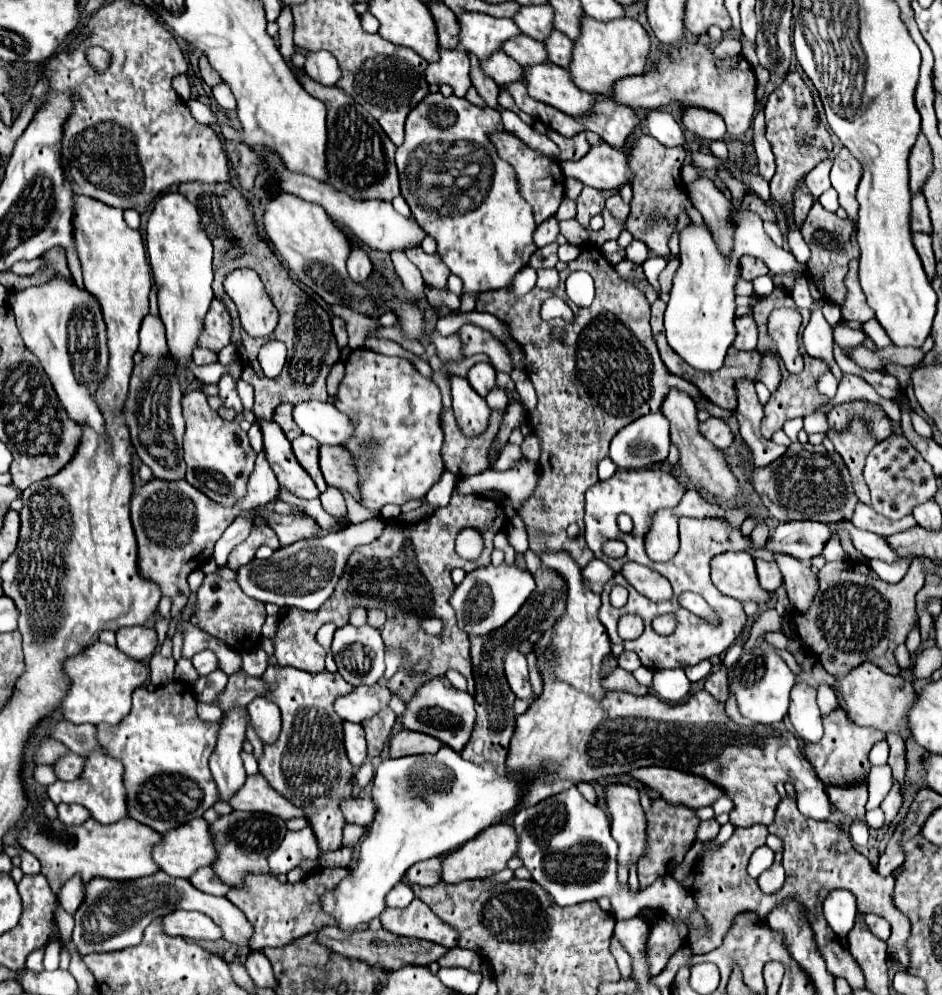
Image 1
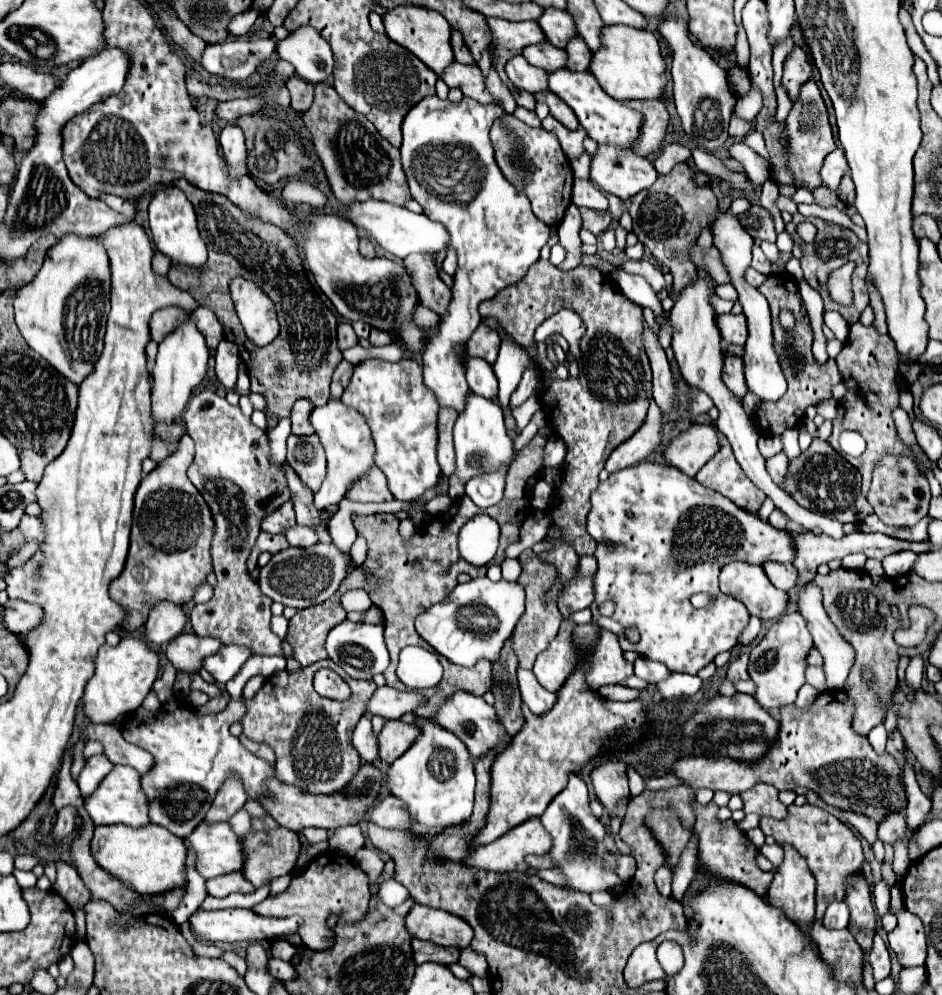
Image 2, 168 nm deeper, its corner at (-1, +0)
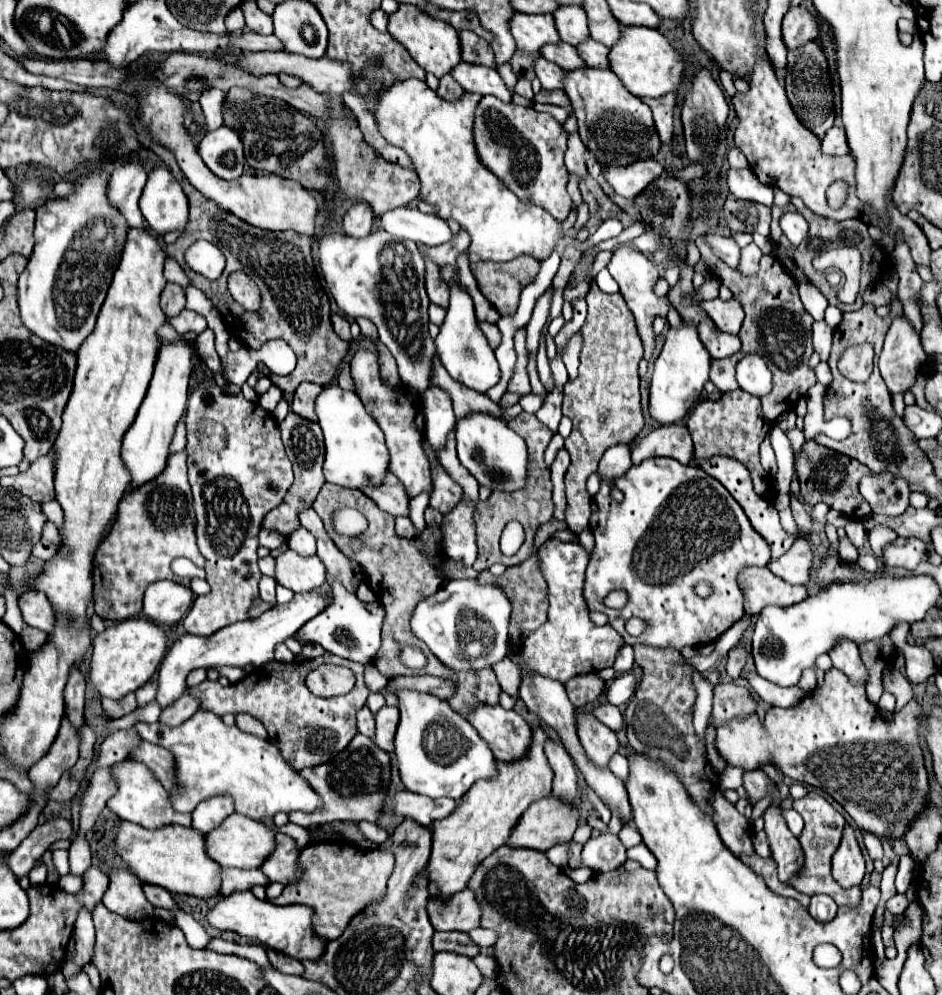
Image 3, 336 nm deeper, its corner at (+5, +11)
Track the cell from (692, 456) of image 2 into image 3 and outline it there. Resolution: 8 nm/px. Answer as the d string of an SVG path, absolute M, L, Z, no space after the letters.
M675 423L657 427L647 437L639 439L631 451L631 461L633 465L639 465L649 457L673 457L679 463L689 465L691 455L693 441L689 437L689 431L683 423Z

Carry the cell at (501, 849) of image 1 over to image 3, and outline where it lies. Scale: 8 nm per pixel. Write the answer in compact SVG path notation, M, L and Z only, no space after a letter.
M545 797L537 803L533 803L523 817L519 819L519 823L515 825L507 845L511 847L529 847L529 849L537 849L537 851L547 851L557 843L567 843L573 839L573 833L579 825L581 819L581 809L575 805L565 805L565 801L561 801L559 797Z

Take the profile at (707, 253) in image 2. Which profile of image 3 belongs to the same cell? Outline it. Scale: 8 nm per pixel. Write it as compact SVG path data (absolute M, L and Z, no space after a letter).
M697 237L697 247L701 255L707 259L705 265L711 271L711 275L719 277L719 281L733 291L733 297L745 309L745 321L739 331L739 337L743 339L741 351L729 359L711 359L709 379L717 385L717 389L721 389L721 369L733 369L733 363L745 357L745 353L761 353L761 357L765 357L769 371L773 373L773 389L761 399L763 413L769 421L775 421L781 413L789 411L795 405L795 401L807 393L811 385L815 385L815 373L809 369L809 357L813 353L813 317L803 309L803 303L797 293L797 281L793 281L793 277L787 275L787 271L781 267L775 255L763 255L761 271L757 277L743 277L737 269L731 269L719 257L715 257L703 237Z

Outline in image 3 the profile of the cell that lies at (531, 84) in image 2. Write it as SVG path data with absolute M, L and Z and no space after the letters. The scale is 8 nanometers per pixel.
M541 57L535 63L535 73L541 79L543 89L563 89L565 71L559 65L555 65L555 63L551 63L551 61Z

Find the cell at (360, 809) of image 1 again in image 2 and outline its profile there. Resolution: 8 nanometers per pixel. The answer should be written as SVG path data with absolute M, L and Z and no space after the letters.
M395 796L383 798L373 810L369 810L369 820L381 828L405 830L409 826L409 822L407 822L409 816L405 812L405 804Z

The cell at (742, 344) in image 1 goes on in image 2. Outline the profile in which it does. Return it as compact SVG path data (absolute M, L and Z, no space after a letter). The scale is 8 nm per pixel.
M721 314L719 316L719 330L727 344L743 346L747 342L747 320L743 314Z

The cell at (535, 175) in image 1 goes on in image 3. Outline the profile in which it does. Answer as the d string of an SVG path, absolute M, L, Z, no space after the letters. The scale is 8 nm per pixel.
M485 95L475 109L473 139L479 161L497 175L509 191L525 203L543 207L559 221L567 219L571 197L565 191L567 169L563 155L567 149L567 131L563 123L533 107L519 107L515 103L505 105L497 97Z

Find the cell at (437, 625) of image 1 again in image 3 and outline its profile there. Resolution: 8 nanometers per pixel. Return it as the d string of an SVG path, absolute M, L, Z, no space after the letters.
M449 579L435 595L417 605L411 629L449 669L477 671L499 663L507 655L509 615L511 603L499 587L477 585L477 579Z

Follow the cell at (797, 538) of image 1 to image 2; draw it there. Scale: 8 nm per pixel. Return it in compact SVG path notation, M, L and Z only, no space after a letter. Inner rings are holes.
M641 462L637 466L623 468L611 474L605 482L599 482L599 486L591 492L587 532L593 540L597 540L595 558L599 562L595 574L595 600L589 606L593 612L593 620L603 630L617 634L623 650L633 650L647 660L661 662L671 672L697 674L703 666L713 662L719 652L731 650L739 642L739 636L749 622L747 608L719 590L717 576L721 566L725 566L729 560L743 560L749 564L763 564L769 560L795 560L795 546L791 544L789 532L771 528L755 514L741 510L725 496L719 496L719 492L703 488L695 478L683 474L667 462ZM605 540L619 546L615 550L607 550L603 546ZM699 592L711 596L709 608L697 610L691 606L689 598ZM607 600L615 600L615 614L609 618L599 614L599 604ZM629 624L639 628L641 642L627 642L627 638L623 636L623 628Z

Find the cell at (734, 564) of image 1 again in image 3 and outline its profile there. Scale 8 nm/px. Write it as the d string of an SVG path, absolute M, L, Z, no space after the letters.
M749 567L741 573L739 585L745 593L745 613L757 615L767 605L789 607L809 597L807 587L791 585L773 575L767 567Z

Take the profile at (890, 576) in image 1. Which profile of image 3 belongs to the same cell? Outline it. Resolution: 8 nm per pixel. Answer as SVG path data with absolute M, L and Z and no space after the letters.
M877 525L877 527L873 527L873 531L869 531L869 543L871 543L871 549L875 551L877 559L881 559L883 547L893 543L895 539L897 539L897 533L893 533L893 529L885 529L883 525Z

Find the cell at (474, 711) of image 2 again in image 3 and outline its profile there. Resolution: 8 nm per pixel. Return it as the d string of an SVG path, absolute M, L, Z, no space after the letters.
M479 705L469 721L491 745L497 761L513 763L527 755L531 727L517 711L507 711L501 705Z

